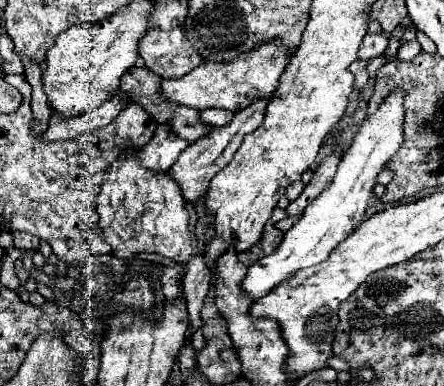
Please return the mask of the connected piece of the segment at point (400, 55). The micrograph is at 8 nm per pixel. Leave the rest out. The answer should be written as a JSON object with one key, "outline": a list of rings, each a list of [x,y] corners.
{"outline":[[[408,41],[401,44],[395,57],[397,60],[411,60],[422,50],[422,47],[418,41]]]}

